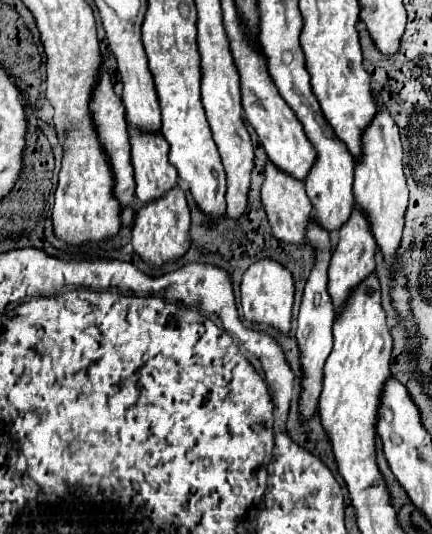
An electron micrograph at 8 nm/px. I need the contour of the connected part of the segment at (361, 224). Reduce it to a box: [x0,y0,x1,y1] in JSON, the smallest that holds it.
[327,206,377,312]

